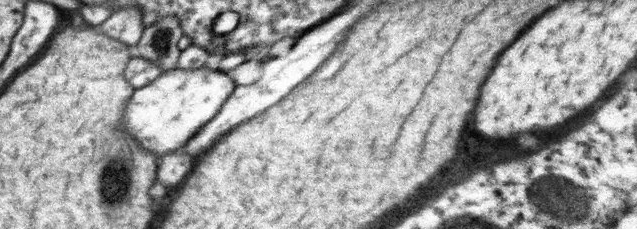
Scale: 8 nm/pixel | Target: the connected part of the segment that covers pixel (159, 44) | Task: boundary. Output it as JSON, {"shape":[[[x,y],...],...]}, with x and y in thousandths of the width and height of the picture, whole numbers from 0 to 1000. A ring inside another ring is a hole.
{"shape":[[[257,74],[245,109],[228,131],[223,179],[215,205],[220,249],[248,266],[257,293],[257,319],[283,297],[287,218],[279,205],[286,162],[292,153],[283,74]]]}

